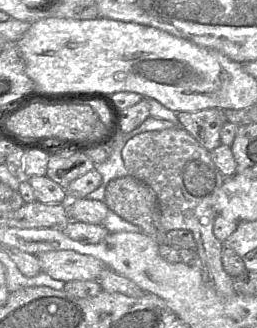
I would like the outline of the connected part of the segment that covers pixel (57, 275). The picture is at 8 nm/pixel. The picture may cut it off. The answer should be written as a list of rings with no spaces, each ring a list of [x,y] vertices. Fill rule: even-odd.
[[[72,250],[42,252],[37,257],[43,273],[63,282],[97,281],[107,268],[99,259]]]

